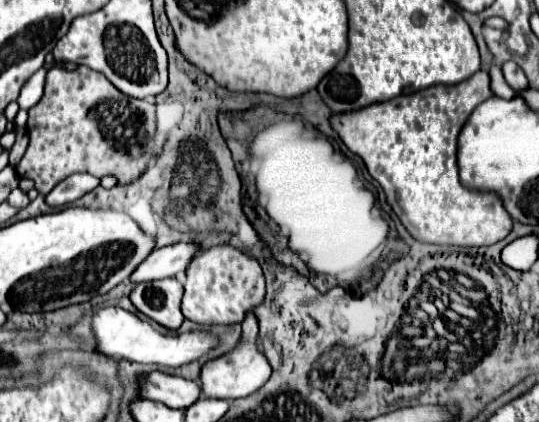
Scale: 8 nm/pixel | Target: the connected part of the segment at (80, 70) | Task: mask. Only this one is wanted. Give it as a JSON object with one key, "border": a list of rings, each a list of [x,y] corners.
{"border":[[[78,66],[76,70],[50,68],[46,74],[44,96],[36,106],[28,110],[28,136],[30,144],[24,158],[18,162],[16,172],[20,178],[30,178],[40,194],[48,194],[58,182],[76,172],[88,172],[96,178],[114,176],[118,186],[132,184],[140,178],[150,162],[150,132],[156,124],[154,102],[144,102],[122,94],[104,74]]]}

